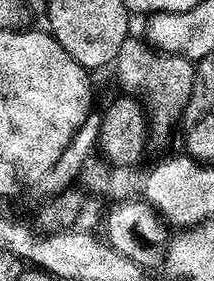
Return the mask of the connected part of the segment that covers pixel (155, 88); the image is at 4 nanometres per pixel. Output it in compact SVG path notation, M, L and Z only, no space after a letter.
M127 38L116 54L112 71L121 91L137 100L144 109L144 120L151 133L162 136L173 130L192 94L194 64L187 57L153 50L141 39Z

